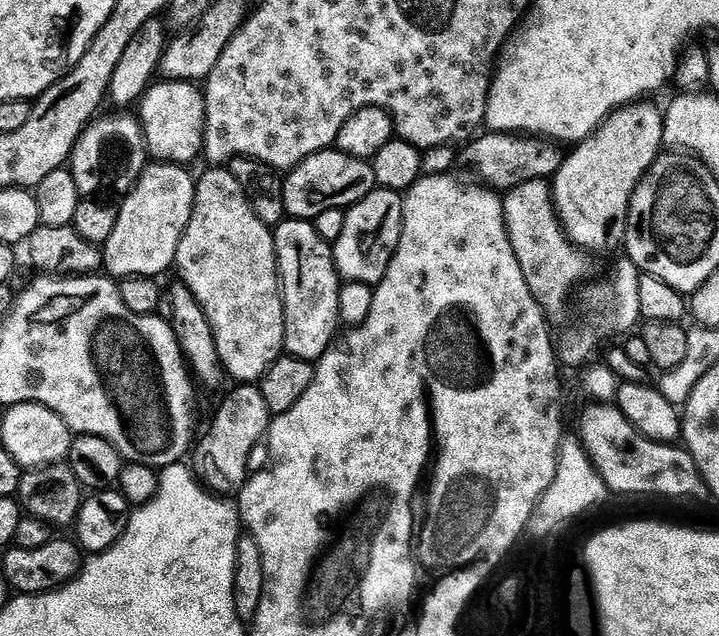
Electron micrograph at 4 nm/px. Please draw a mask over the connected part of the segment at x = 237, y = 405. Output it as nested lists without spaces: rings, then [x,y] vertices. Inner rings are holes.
[[[236,386],[236,389],[221,402],[208,433],[195,441],[194,451],[190,456],[190,467],[207,491],[224,498],[231,497],[231,492],[232,495],[239,493],[248,482],[248,463],[252,460],[252,451],[259,444],[261,447],[262,441],[268,435],[269,423],[270,413],[266,406],[266,398],[262,398],[259,387]]]

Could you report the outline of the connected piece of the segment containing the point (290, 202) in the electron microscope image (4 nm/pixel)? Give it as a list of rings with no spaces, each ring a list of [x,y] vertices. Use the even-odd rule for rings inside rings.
[[[325,150],[306,158],[283,177],[284,211],[298,220],[316,221],[326,210],[354,207],[378,187],[374,170],[367,160],[359,160],[339,150]]]

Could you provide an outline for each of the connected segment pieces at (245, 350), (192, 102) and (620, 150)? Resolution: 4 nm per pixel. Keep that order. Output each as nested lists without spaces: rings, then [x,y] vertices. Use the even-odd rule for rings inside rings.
[[[212,166],[207,169],[209,172],[204,177],[196,180],[196,197],[194,198],[194,206],[190,214],[190,222],[186,226],[186,230],[180,239],[180,245],[176,251],[175,271],[180,271],[179,279],[194,294],[194,298],[202,306],[202,310],[206,314],[206,318],[210,322],[210,326],[214,330],[214,342],[218,346],[218,354],[220,362],[225,373],[236,379],[236,382],[259,382],[266,374],[266,370],[280,355],[285,351],[284,347],[284,298],[280,287],[280,274],[276,263],[276,237],[273,229],[262,222],[262,218],[258,218],[258,214],[254,214],[254,210],[248,201],[248,195],[242,190],[242,186],[238,182],[238,178],[234,178],[234,174],[228,171],[224,166]]]
[[[192,82],[163,83],[153,83],[138,104],[138,119],[140,127],[144,129],[144,143],[157,161],[188,166],[191,160],[201,159],[204,150],[204,94]]]
[[[637,100],[633,101],[623,107],[616,109],[610,116],[601,124],[591,136],[581,141],[575,148],[577,148],[572,154],[571,152],[565,157],[563,165],[556,172],[556,175],[552,178],[553,185],[553,200],[556,206],[556,212],[559,214],[560,223],[564,227],[564,231],[568,235],[568,239],[573,244],[588,252],[594,252],[594,250],[604,250],[606,248],[618,248],[623,243],[624,230],[627,227],[627,216],[629,202],[631,200],[633,191],[641,178],[648,172],[648,169],[656,161],[659,156],[664,141],[664,115],[661,108],[650,103],[650,100]]]

